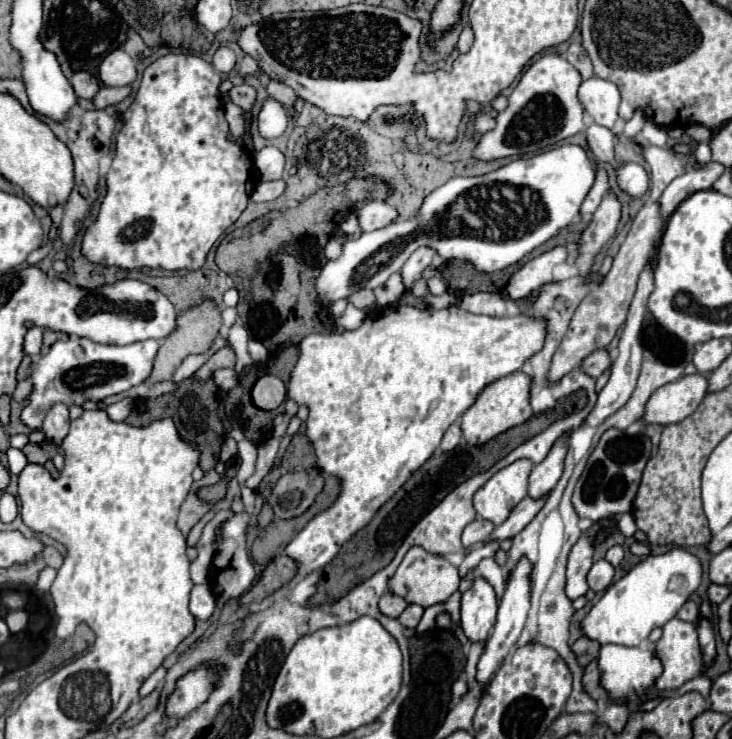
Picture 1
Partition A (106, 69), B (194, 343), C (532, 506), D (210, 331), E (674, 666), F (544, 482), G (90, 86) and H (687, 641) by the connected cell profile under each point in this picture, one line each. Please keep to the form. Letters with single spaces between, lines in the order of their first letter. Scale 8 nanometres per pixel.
A
B D
C
E H
F
G

